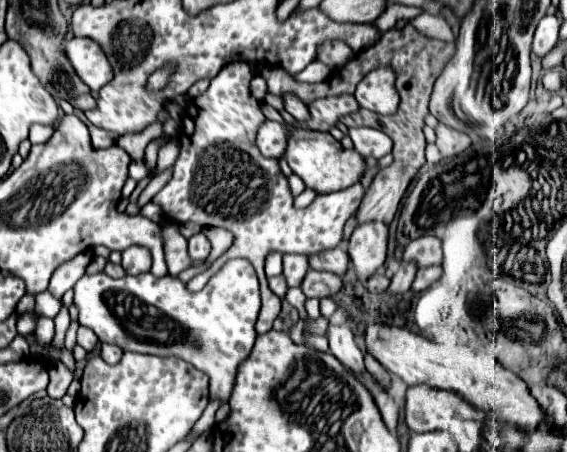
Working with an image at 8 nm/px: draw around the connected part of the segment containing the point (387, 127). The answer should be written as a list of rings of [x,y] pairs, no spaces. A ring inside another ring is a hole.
[[[406,24],[402,30],[398,28],[390,28],[386,34],[384,34],[384,40],[380,40],[378,44],[374,44],[372,48],[368,50],[362,50],[358,52],[352,62],[348,62],[346,66],[334,70],[330,74],[328,80],[324,82],[318,82],[318,84],[304,84],[304,82],[298,82],[294,76],[288,74],[286,70],[278,68],[278,66],[266,66],[260,76],[266,80],[266,86],[272,94],[282,95],[288,92],[294,92],[302,98],[302,102],[312,102],[316,98],[324,98],[324,96],[336,96],[336,94],[352,94],[356,90],[356,84],[370,72],[374,70],[376,66],[382,66],[382,64],[388,64],[396,70],[396,76],[398,76],[398,94],[400,94],[400,108],[394,116],[380,116],[380,114],[374,114],[374,112],[368,112],[364,108],[360,108],[358,112],[354,114],[348,114],[342,118],[342,122],[352,128],[352,126],[374,126],[382,132],[386,132],[392,140],[394,140],[394,162],[392,166],[388,168],[382,168],[370,188],[366,190],[364,198],[362,198],[362,204],[356,212],[356,220],[358,224],[366,224],[366,222],[384,222],[384,224],[390,224],[398,206],[400,206],[400,200],[406,192],[406,188],[410,186],[412,178],[418,174],[418,170],[424,166],[424,148],[426,148],[426,140],[424,140],[424,134],[422,134],[422,128],[424,128],[424,118],[428,114],[428,100],[430,100],[430,90],[442,70],[442,66],[446,66],[446,62],[450,60],[450,54],[454,54],[454,44],[448,44],[448,42],[442,42],[442,40],[434,40],[434,38],[426,38],[422,36],[412,24]]]

